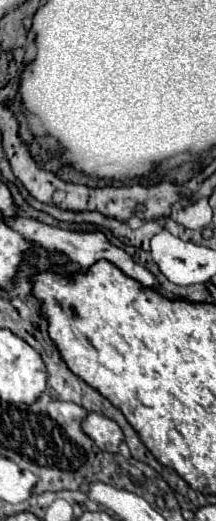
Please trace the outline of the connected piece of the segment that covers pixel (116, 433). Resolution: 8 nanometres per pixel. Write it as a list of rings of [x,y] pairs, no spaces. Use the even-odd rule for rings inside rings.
[[[87,413],[81,421],[81,429],[101,451],[107,453],[117,453],[117,447],[123,441],[123,431],[119,425],[101,413]]]

